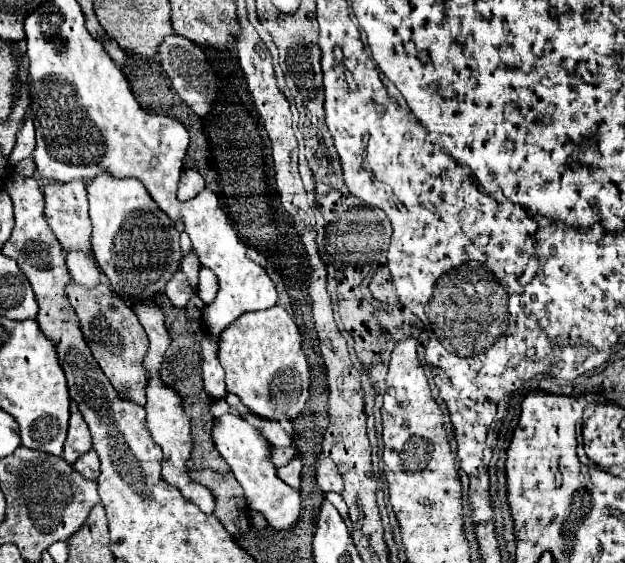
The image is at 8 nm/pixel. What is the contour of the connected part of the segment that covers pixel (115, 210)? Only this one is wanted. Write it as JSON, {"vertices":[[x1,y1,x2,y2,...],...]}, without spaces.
{"vertices":[[108,171,96,175,88,183,88,201,90,201,90,221,92,221,92,251,96,253,96,263,102,273,108,277,114,293,122,299,132,299,132,303,150,299,154,293,164,291,166,281,178,271,182,249,180,249,180,233,174,227,174,221,158,209,150,193,142,185,140,179,118,179]]}

